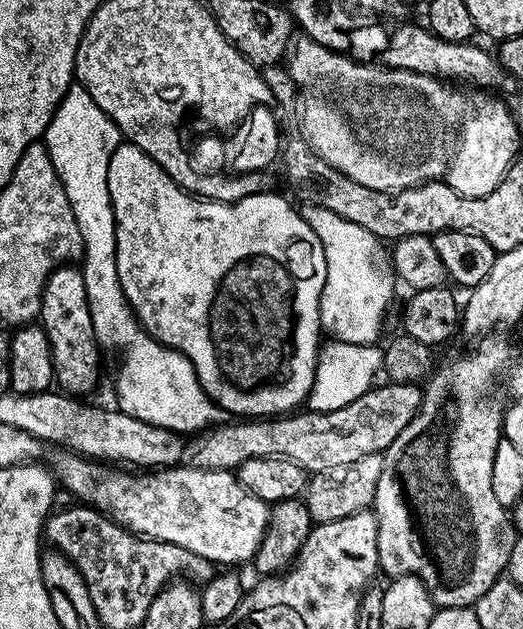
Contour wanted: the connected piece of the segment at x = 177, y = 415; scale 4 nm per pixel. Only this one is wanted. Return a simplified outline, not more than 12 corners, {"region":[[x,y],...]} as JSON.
{"region":[[75,83],[41,140],[81,227],[118,412],[180,435],[222,422],[183,353],[121,291],[107,182],[119,128]]}

